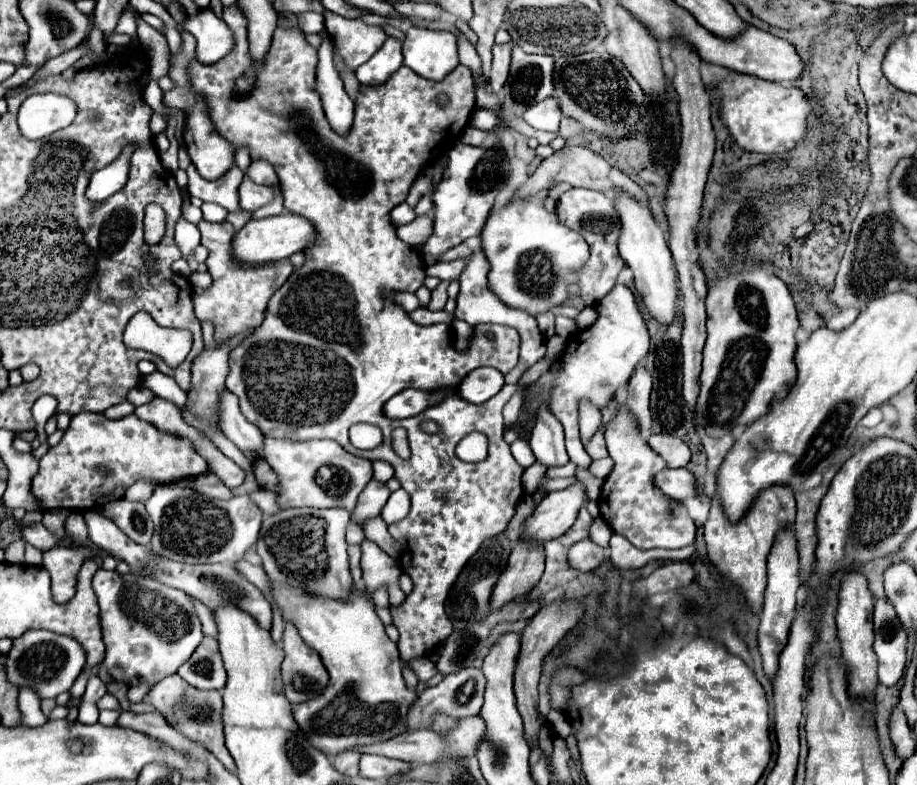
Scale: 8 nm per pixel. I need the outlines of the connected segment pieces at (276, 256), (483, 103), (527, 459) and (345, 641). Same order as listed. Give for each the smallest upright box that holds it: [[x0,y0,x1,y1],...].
[[234,213,316,263],[476,87,502,107],[510,427,536,469],[272,585,418,755]]

